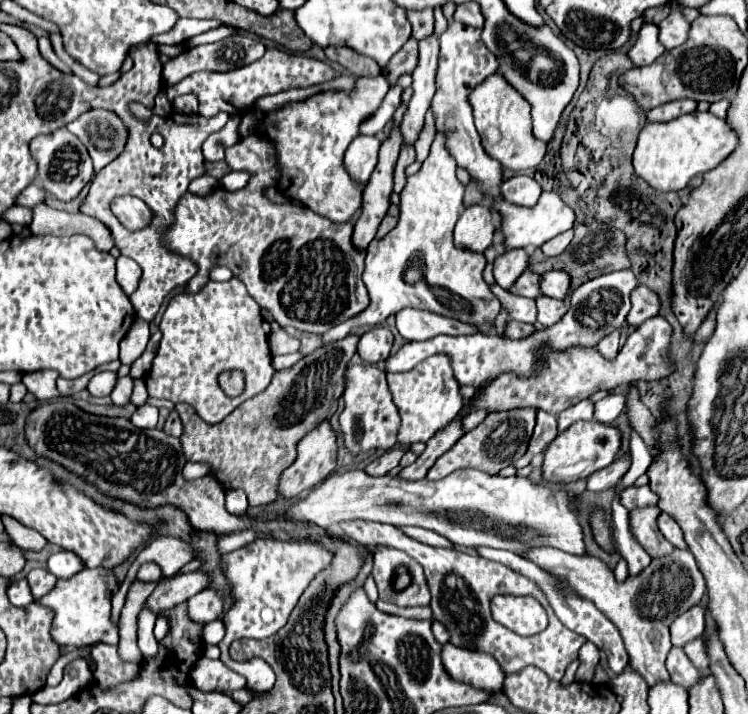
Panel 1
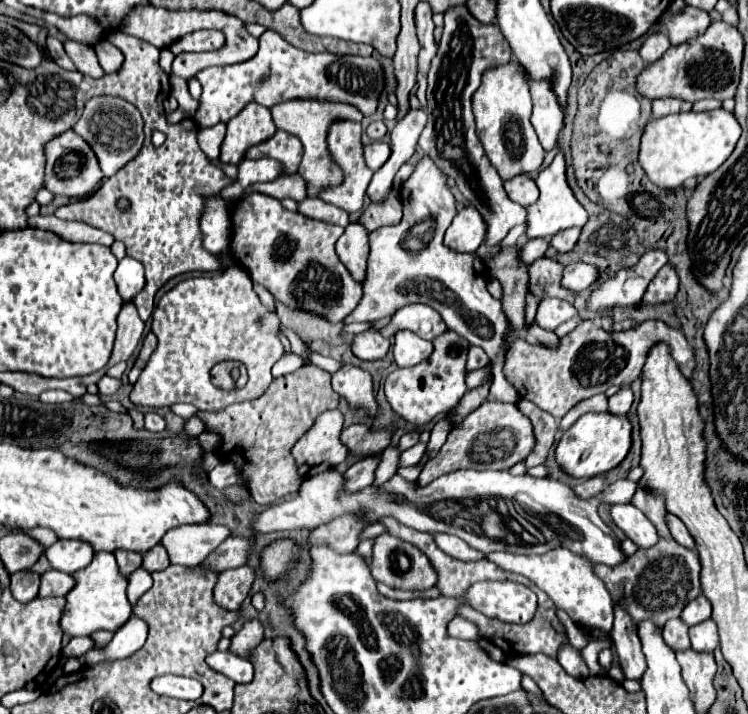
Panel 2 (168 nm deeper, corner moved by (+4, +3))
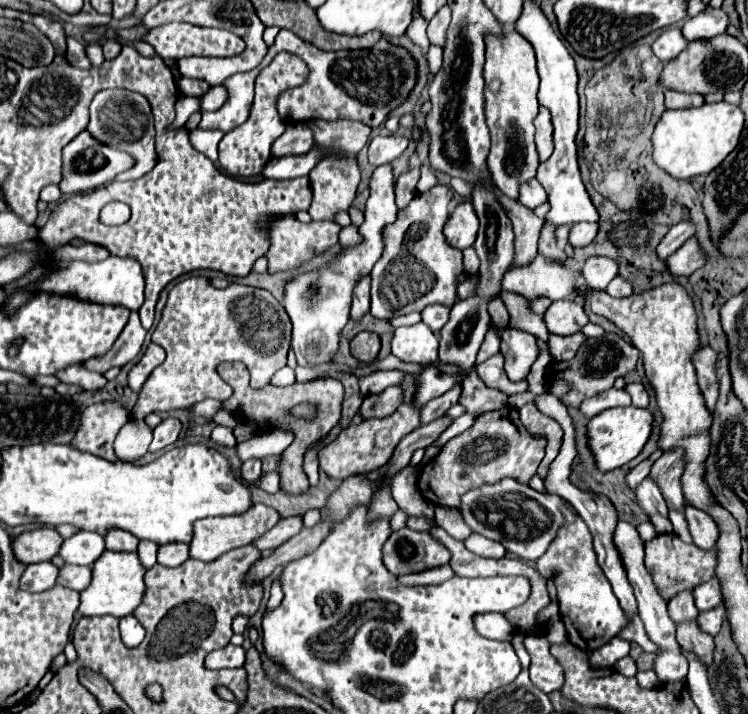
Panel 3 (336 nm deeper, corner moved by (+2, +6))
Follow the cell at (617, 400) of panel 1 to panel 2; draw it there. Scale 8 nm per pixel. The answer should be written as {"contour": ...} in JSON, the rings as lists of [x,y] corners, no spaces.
{"contour":[[[620,387],[618,393],[610,397],[610,411],[616,415],[626,415],[634,403],[634,395],[630,387]]]}

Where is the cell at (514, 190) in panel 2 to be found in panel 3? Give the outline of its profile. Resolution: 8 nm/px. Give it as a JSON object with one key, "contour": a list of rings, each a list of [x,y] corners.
{"contour":[[[536,178],[522,182],[518,202],[524,204],[526,208],[536,208],[536,206],[546,202],[546,192],[544,192],[544,188],[540,186],[540,182]]]}

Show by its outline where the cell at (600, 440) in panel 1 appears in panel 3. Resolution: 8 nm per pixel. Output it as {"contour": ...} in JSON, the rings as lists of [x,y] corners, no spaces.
{"contour":[[[626,406],[626,408],[610,408],[600,412],[588,422],[588,448],[594,456],[596,468],[600,472],[610,472],[614,468],[624,466],[632,458],[636,458],[646,444],[652,430],[652,414],[648,410]]]}

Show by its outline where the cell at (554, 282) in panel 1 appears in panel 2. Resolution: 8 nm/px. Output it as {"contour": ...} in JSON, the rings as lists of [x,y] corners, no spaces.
{"contour":[[[570,263],[564,271],[564,287],[580,293],[588,289],[592,283],[596,283],[598,277],[600,277],[598,267],[588,263]]]}

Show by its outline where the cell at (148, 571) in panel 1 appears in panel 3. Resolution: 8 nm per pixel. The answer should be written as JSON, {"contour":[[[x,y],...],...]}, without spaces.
{"contour":[[[170,542],[158,546],[158,564],[162,566],[180,566],[188,558],[188,544]]]}

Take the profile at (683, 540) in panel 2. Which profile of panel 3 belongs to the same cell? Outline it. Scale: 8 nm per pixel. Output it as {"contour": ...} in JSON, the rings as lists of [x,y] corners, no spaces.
{"contour":[[[692,506],[684,508],[684,516],[694,544],[702,550],[712,550],[718,540],[718,526],[714,524],[714,520],[706,512],[700,512]]]}

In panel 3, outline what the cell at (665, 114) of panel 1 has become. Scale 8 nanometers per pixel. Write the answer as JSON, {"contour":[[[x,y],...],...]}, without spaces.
{"contour":[[[666,90],[666,108],[690,108],[692,106],[692,96],[690,94],[682,94],[682,92],[674,92],[674,90]]]}

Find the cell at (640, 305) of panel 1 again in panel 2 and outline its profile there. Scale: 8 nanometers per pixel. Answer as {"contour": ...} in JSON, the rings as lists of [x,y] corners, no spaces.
{"contour":[[[664,265],[652,283],[648,285],[648,291],[644,293],[644,303],[664,303],[676,297],[676,291],[680,287],[680,277],[676,273],[674,265]]]}

